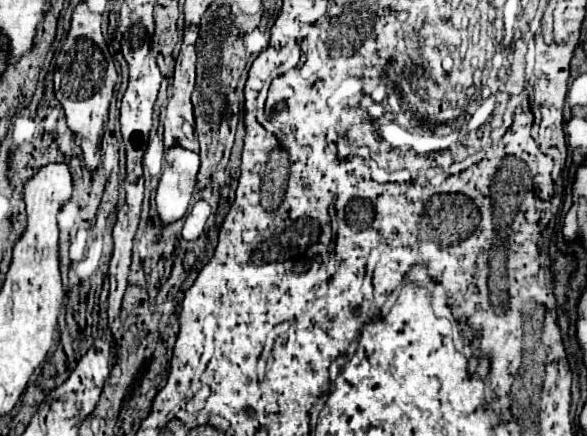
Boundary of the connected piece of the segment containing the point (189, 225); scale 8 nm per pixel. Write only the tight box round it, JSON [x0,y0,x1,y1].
[181,201,211,241]

